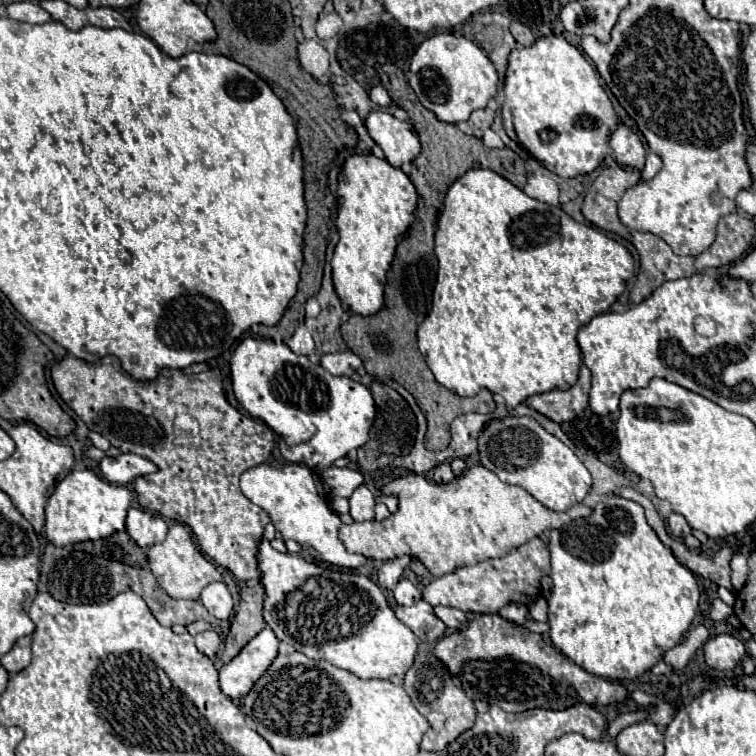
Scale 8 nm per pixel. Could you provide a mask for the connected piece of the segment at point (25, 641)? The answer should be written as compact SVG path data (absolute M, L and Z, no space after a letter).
M23 636L15 642L15 646L1 658L1 664L9 674L15 674L27 668L31 662L31 636Z

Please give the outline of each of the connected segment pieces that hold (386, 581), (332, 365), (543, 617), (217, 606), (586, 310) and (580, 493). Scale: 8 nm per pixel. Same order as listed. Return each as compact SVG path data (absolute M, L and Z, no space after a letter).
M404 555L395 558L395 560L385 562L385 564L377 570L377 584L379 584L381 588L385 588L385 590L395 588L395 584L397 584L399 578L403 576L403 570L407 568L411 560L411 556Z
M335 352L335 354L323 354L321 366L335 376L353 376L355 370L361 366L361 360L353 352Z
M539 598L537 604L533 604L533 606L529 608L529 614L531 614L533 620L547 622L547 602L545 602L545 598Z
M211 582L203 592L201 592L201 604L209 610L219 620L227 620L233 612L233 598L225 582Z
M485 168L467 170L447 190L445 206L443 206L441 218L437 222L437 232L435 232L435 256L439 260L439 270L437 270L437 282L433 290L433 306L429 316L417 328L419 350L425 356L425 362L431 368L435 380L443 384L445 388L449 388L451 392L459 396L475 396L481 388L487 388L493 394L501 394L507 406L509 404L517 406L533 394L543 394L549 390L569 390L577 382L577 374L581 366L579 344L577 344L579 328L589 324L591 318L595 318L597 314L603 314L605 310L609 310L609 306L623 294L627 280L633 278L633 272L635 272L635 264L629 250L623 244L609 238L603 230L575 222L559 206L543 204L539 200L529 198L523 190L515 188L509 180Z
M505 416L495 420L481 432L477 442L479 460L485 468L495 472L501 482L521 486L551 510L563 512L579 504L591 490L591 474L583 462L533 416Z

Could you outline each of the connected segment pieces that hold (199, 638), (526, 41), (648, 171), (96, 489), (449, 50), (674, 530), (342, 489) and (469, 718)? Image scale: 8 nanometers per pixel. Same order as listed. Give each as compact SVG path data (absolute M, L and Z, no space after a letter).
M207 630L207 632L201 632L195 636L195 644L197 644L199 652L213 658L217 654L217 650L221 648L221 638L215 630Z
M513 22L513 24L511 24L511 34L513 34L513 38L515 38L521 46L531 46L531 44L535 42L533 32L531 32L525 24L521 24L521 22Z
M649 152L649 154L647 154L647 164L645 164L645 168L641 170L641 180L653 178L661 168L663 168L663 160L661 160L655 152Z
M73 470L69 472L55 488L55 492L49 496L45 506L45 535L49 538L51 544L55 546L67 546L67 544L75 544L75 542L85 542L85 540L99 540L99 538L107 538L113 532L125 530L125 516L127 516L127 508L131 504L131 492L125 486L119 484L111 484L103 478L99 478L95 472L91 470Z
M441 32L441 34L425 38L421 42L421 46L417 48L417 52L413 54L411 64L409 64L409 86L415 90L419 102L427 110L435 112L439 120L449 122L449 124L457 124L461 120L467 120L473 110L485 108L489 98L493 98L497 94L497 70L495 70L493 62L489 60L489 56L477 44L467 40L465 36Z
M671 512L671 514L669 514L669 518L667 518L667 522L669 522L671 534L673 534L675 538L685 538L687 534L691 534L691 526L687 524L687 520L685 520L681 514Z
M331 466L325 472L321 472L321 482L325 484L325 488L331 496L349 498L353 494L353 490L359 484L363 484L363 474L359 470Z
M431 652L419 654L413 662L413 666L407 670L405 674L405 692L409 694L409 698L413 700L415 708L429 720L431 728L425 732L421 748L427 752L435 752L435 750L443 750L447 748L449 742L453 742L459 734L463 734L465 730L469 730L475 722L475 706L473 700L467 698L467 694L457 688L451 680L451 674L447 672L447 666Z

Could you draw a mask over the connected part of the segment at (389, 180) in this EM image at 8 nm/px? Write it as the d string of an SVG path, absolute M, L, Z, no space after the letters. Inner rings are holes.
M353 154L345 160L337 190L339 242L331 260L333 284L341 302L355 314L375 314L383 306L385 274L395 246L413 222L417 192L409 176L375 154Z

